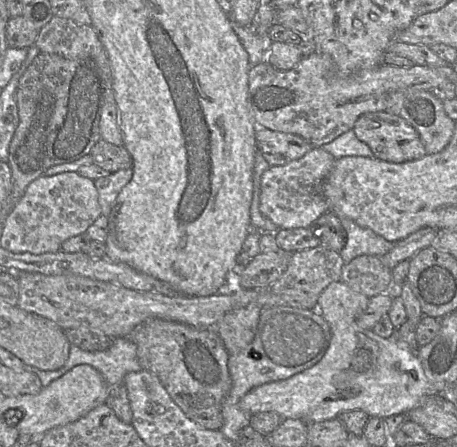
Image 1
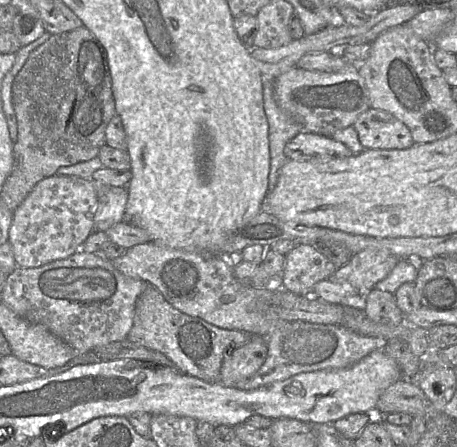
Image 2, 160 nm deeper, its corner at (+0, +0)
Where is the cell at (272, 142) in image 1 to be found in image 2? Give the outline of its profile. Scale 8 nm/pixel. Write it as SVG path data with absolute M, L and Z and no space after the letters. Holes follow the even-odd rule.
M298 133L284 148L286 159L324 162L354 155L343 143L316 133Z

